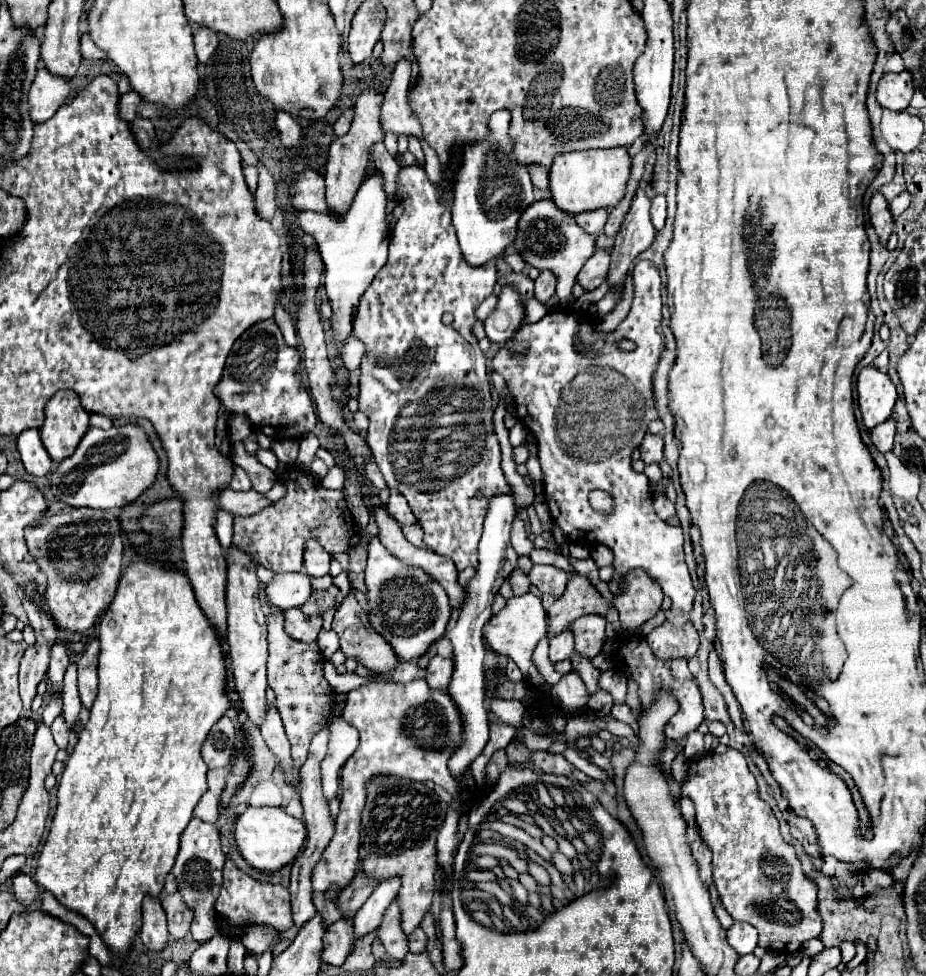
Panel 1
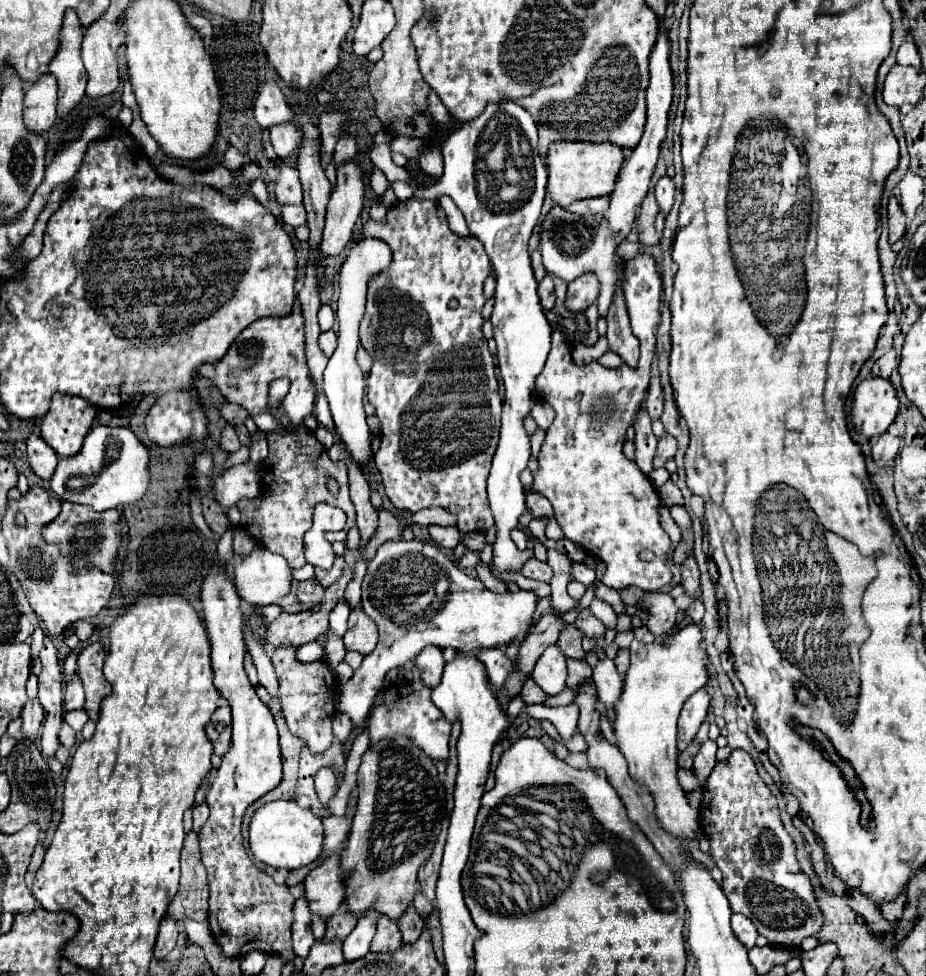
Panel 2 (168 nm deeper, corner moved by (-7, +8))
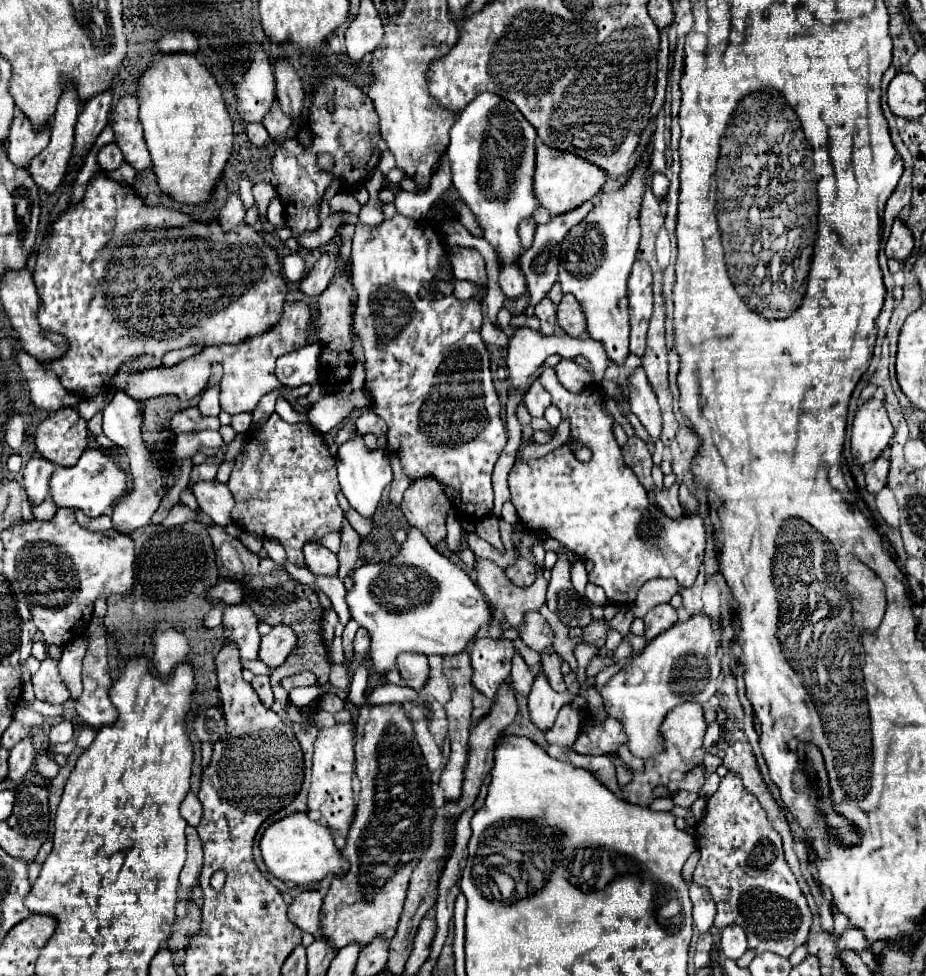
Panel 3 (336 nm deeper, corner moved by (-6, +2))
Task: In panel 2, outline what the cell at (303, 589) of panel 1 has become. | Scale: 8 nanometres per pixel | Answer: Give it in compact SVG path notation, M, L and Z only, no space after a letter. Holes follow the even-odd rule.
M257 544L253 548L253 552L243 556L241 564L235 566L233 582L235 582L237 594L241 600L245 600L249 604L273 604L281 596L289 594L293 576L291 576L291 568L287 566L287 560L281 554L273 554L263 544Z

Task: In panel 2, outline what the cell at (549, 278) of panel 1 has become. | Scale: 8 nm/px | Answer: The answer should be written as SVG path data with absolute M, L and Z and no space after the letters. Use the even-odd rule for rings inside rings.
M549 274L539 282L539 300L541 300L541 306L543 306L545 310L551 310L551 308L555 306L553 280L551 280L551 276L549 276Z

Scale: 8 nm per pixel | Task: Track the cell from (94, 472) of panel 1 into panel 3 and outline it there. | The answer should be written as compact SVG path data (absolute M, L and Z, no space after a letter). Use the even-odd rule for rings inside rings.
M88 448L80 456L76 466L56 468L50 478L50 494L56 506L80 508L86 516L110 514L114 506L128 494L128 476L120 466L120 450L106 448Z

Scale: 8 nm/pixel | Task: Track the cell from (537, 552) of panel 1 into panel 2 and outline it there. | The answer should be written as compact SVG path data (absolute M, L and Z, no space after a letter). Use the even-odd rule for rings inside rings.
M575 562L575 564L573 564L573 578L575 578L577 582L581 582L583 586L587 586L587 588L597 580L595 570L591 570L589 566L579 564L579 562Z

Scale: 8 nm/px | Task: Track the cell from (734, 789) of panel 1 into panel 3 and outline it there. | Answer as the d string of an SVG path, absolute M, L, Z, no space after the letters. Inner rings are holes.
M728 772L720 780L718 790L706 800L706 812L702 820L696 824L694 834L696 834L696 844L700 848L702 858L692 878L700 886L706 886L716 902L716 920L714 920L716 928L722 930L728 924L738 924L748 934L748 948L756 950L758 954L776 952L786 958L794 952L794 948L798 948L808 940L808 934L812 928L812 914L790 866L784 860L782 838L770 826L758 798L744 788L740 774Z

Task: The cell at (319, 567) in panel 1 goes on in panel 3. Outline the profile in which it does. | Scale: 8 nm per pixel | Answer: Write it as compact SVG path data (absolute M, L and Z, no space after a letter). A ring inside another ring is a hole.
M306 544L304 558L306 558L306 566L316 576L336 576L336 572L338 572L336 554L332 554L322 544Z

